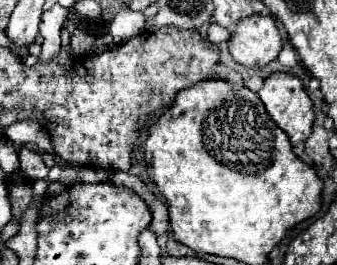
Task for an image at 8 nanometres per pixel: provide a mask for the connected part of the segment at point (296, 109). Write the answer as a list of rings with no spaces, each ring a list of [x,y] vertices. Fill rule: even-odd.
[[[271,73],[263,81],[259,97],[271,119],[289,135],[291,145],[297,145],[311,135],[313,103],[295,75]]]

